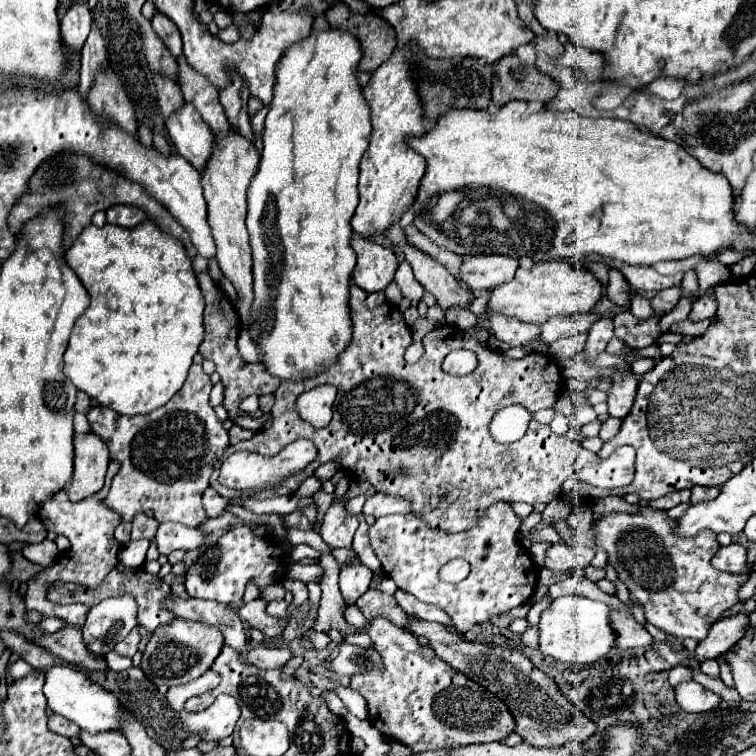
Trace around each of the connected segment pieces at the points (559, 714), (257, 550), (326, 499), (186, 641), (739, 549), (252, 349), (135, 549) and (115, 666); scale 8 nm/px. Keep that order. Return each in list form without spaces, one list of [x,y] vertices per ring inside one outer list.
[[[410,618],[406,628],[414,636],[426,636],[430,642],[430,648],[444,662],[448,662],[454,670],[466,674],[470,680],[478,682],[482,688],[496,694],[508,706],[508,710],[516,722],[514,732],[520,734],[520,738],[526,744],[538,746],[538,748],[562,746],[562,744],[574,740],[576,736],[580,736],[578,724],[582,724],[582,740],[588,740],[590,734],[598,732],[598,726],[592,720],[588,720],[586,716],[582,716],[580,712],[576,712],[572,702],[560,694],[554,680],[550,676],[546,676],[544,672],[540,672],[538,668],[534,668],[534,664],[524,654],[520,654],[516,650],[500,648],[500,646],[468,642],[464,638],[464,634],[460,634],[460,632],[452,634],[442,624],[436,624],[436,622]]]
[[[240,522],[232,526],[226,536],[222,536],[214,546],[206,548],[202,556],[198,556],[198,560],[186,570],[184,586],[192,598],[216,600],[234,606],[242,602],[248,582],[254,582],[258,588],[266,588],[274,582],[280,582],[288,572],[290,556],[280,550],[280,544],[274,544],[264,536],[256,536],[252,524]]]
[[[320,490],[320,492],[314,494],[314,500],[316,500],[316,504],[318,504],[318,518],[316,518],[316,522],[320,524],[320,522],[322,522],[322,514],[330,508],[330,504],[332,504],[332,500],[334,500],[334,494],[326,494],[324,490]]]
[[[176,618],[172,624],[164,624],[154,630],[152,640],[148,642],[148,646],[142,654],[140,668],[144,670],[144,674],[148,674],[148,680],[154,682],[156,686],[186,684],[190,680],[196,680],[198,676],[202,676],[212,666],[212,662],[220,654],[222,646],[224,646],[224,638],[216,628],[200,624],[200,622]]]
[[[730,544],[726,548],[720,548],[714,558],[712,566],[722,572],[732,572],[732,574],[744,574],[748,572],[746,566],[746,548],[740,544]]]
[[[244,334],[244,336],[238,338],[238,350],[240,350],[240,356],[242,356],[246,362],[258,362],[258,358],[260,358],[258,346],[250,340],[248,334]]]
[[[132,540],[132,542],[128,542],[120,550],[120,562],[124,566],[128,566],[128,568],[140,568],[144,564],[148,544],[150,544],[148,540]]]
[[[110,650],[110,654],[106,654],[106,664],[110,670],[114,672],[122,672],[122,670],[128,670],[132,666],[132,660],[130,658],[124,658],[120,654],[116,654],[114,650]]]

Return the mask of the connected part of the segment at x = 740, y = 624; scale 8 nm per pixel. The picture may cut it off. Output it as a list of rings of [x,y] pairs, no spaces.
[[[740,612],[726,620],[714,622],[712,630],[708,632],[708,638],[698,642],[698,646],[694,650],[694,660],[704,662],[704,660],[718,658],[720,654],[724,654],[724,650],[732,648],[742,638],[748,624],[750,624],[750,620],[748,620],[746,612]]]

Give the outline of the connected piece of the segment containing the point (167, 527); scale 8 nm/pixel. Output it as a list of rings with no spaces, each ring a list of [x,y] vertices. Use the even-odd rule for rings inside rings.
[[[164,522],[156,532],[158,550],[164,556],[174,550],[196,550],[204,542],[204,538],[206,534],[200,528],[188,528],[178,522]]]

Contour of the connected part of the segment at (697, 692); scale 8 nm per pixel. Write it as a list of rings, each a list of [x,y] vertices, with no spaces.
[[[684,682],[680,686],[676,686],[676,702],[682,710],[686,712],[708,712],[708,710],[716,710],[722,702],[722,698],[716,692],[706,690],[704,686],[700,686],[698,682]]]

